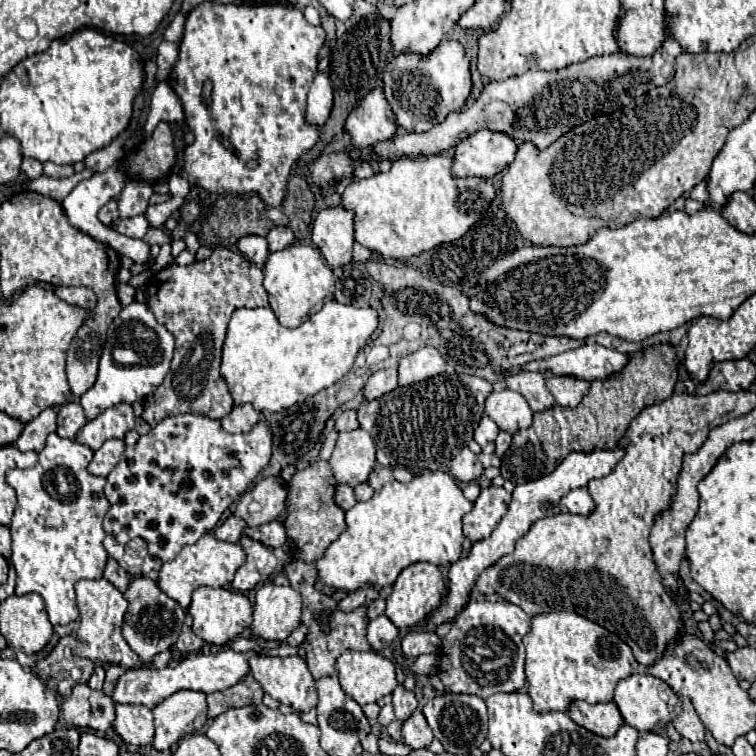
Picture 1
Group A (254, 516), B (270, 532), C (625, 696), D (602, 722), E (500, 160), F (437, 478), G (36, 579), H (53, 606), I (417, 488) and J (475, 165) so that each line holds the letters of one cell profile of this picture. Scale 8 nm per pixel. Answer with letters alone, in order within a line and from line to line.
A
B
C
D
E J
F I
G H

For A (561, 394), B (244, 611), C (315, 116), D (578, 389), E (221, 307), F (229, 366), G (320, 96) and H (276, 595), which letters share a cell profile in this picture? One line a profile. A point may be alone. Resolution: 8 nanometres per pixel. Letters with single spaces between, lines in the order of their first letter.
A D
B
C G
E
F
H

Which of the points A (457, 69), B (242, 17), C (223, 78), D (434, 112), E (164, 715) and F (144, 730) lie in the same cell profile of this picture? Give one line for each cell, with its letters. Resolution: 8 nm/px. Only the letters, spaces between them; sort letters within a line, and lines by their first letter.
A D
B C
E
F

